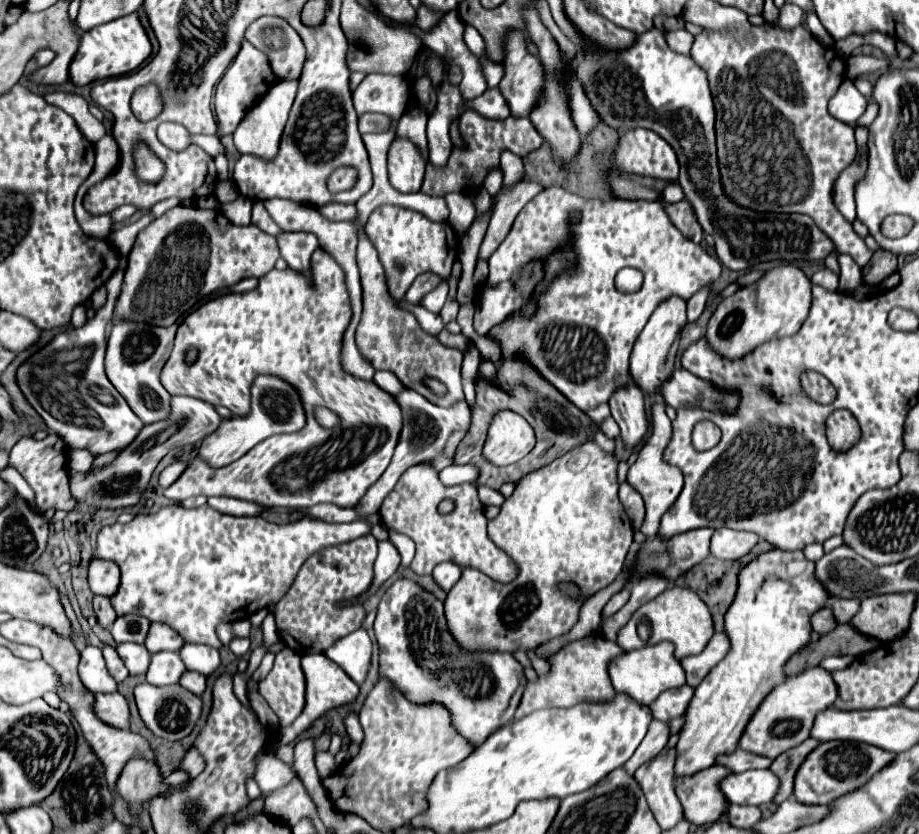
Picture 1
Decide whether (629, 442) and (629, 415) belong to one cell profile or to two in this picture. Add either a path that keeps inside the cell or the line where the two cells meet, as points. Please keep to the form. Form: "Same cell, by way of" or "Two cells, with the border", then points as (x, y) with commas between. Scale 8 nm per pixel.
Same cell, by way of (632, 435)

